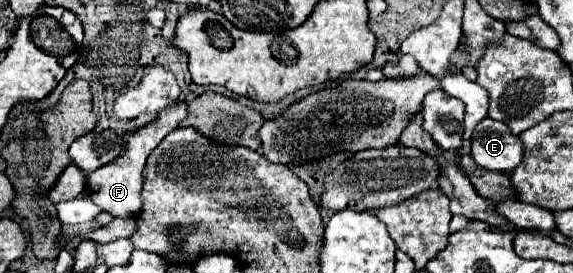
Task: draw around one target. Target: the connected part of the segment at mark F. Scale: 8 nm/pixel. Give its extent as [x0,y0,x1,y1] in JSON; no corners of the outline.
[84,103,188,217]

